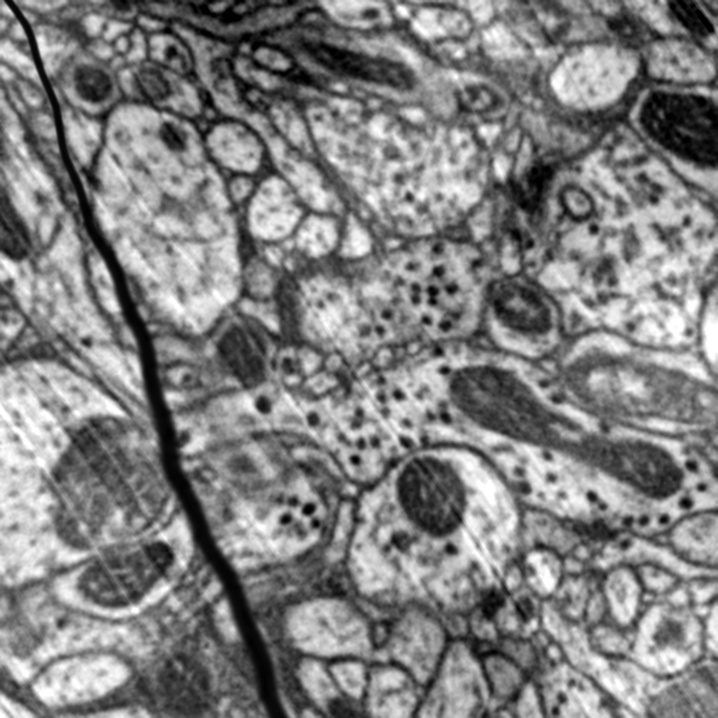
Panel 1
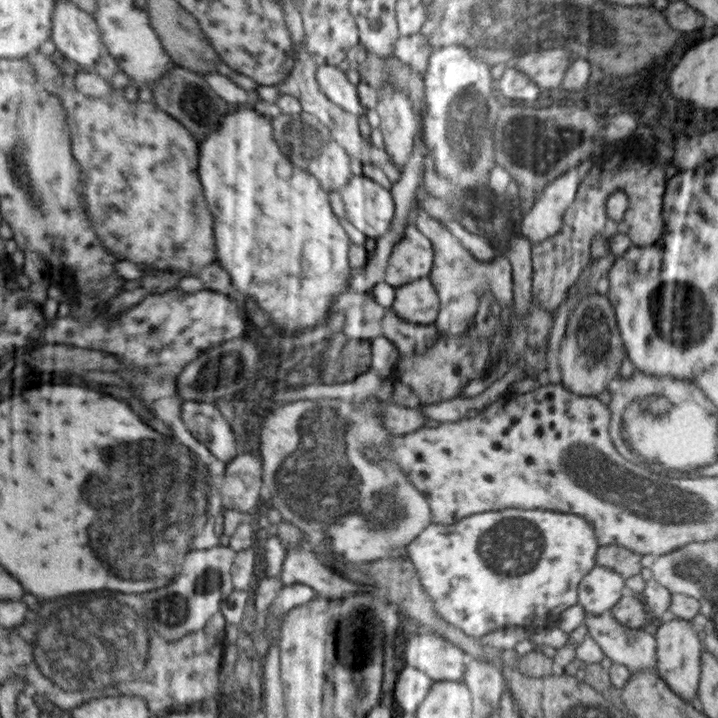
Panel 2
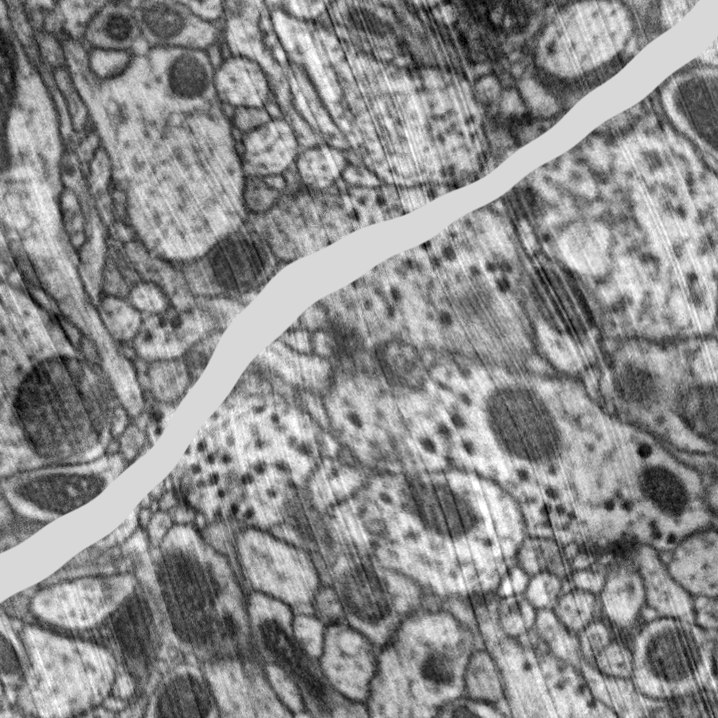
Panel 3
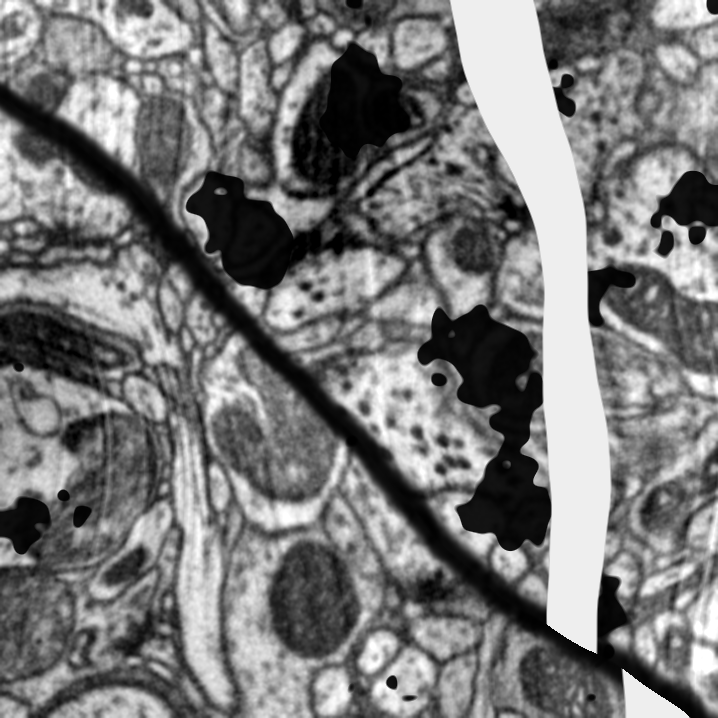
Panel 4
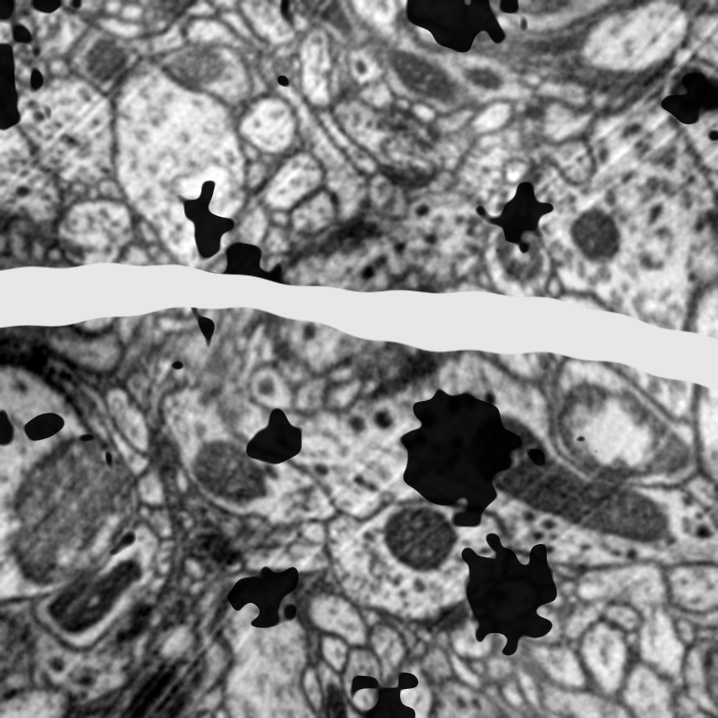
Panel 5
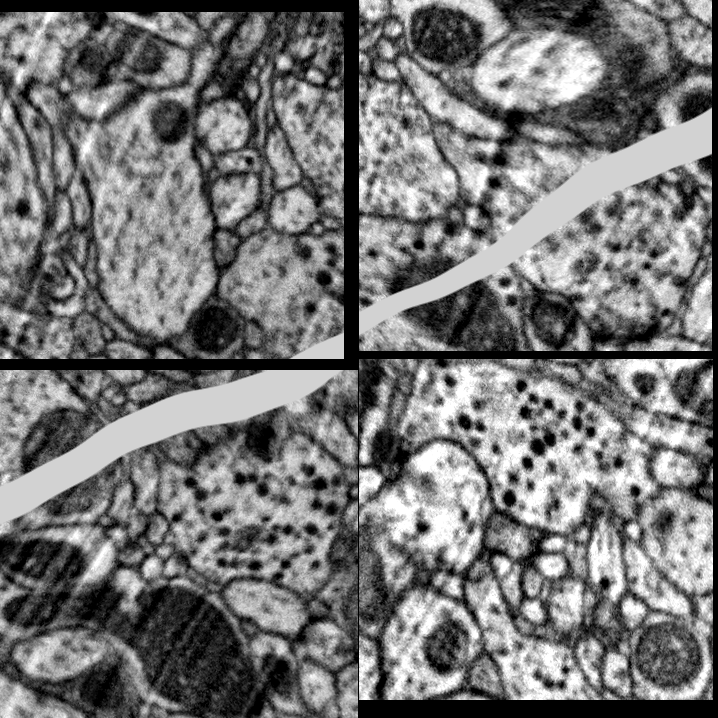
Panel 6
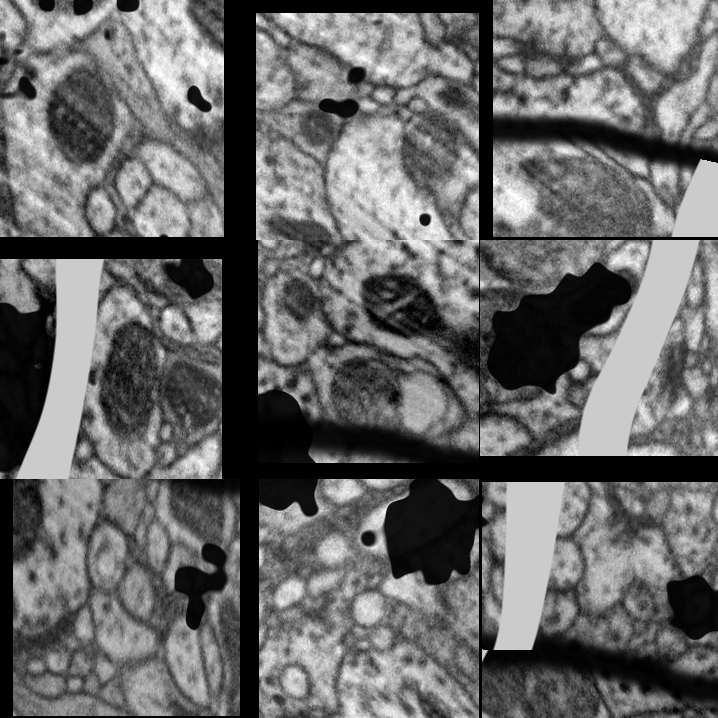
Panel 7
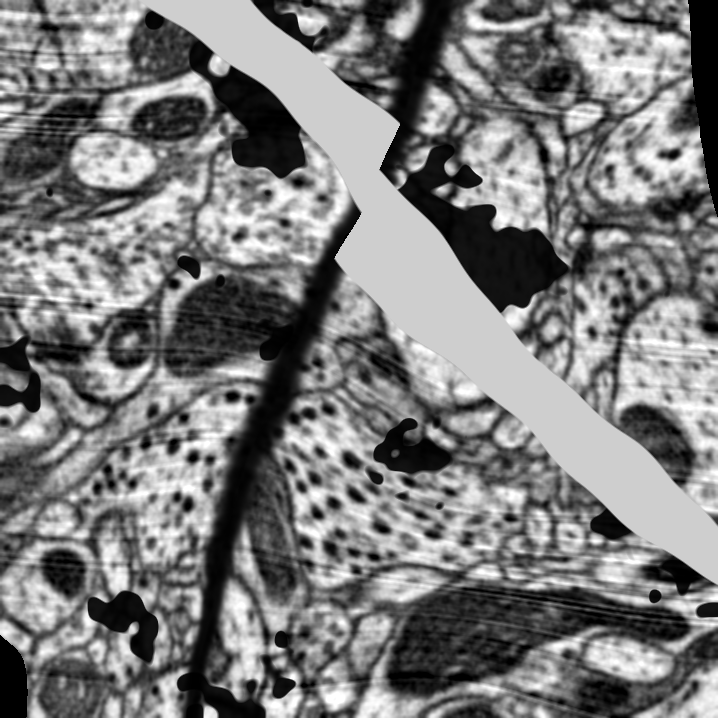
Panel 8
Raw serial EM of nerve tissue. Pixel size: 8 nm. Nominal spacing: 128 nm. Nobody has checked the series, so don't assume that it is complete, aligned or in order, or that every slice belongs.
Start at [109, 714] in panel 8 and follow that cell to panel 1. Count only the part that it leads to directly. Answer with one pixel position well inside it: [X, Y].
[606, 638]

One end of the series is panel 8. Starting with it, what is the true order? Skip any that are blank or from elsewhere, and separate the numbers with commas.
8, 6, 3, 1, 5, 2, 7, 4

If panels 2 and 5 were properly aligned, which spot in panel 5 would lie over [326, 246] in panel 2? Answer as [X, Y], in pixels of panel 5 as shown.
[221, 170]

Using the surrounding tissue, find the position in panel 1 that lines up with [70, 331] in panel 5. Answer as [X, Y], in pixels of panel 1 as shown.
[94, 330]

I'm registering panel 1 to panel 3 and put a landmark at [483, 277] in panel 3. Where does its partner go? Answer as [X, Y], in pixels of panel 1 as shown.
[469, 301]

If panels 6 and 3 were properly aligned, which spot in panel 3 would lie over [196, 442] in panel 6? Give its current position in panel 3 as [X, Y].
[175, 361]

